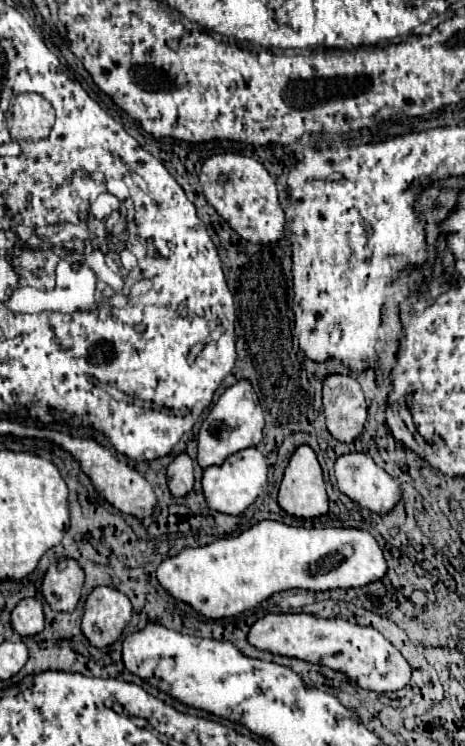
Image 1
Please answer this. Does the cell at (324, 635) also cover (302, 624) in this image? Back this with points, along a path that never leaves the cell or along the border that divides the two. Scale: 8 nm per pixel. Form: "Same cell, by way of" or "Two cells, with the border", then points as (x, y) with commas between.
Same cell, by way of (316, 627)

